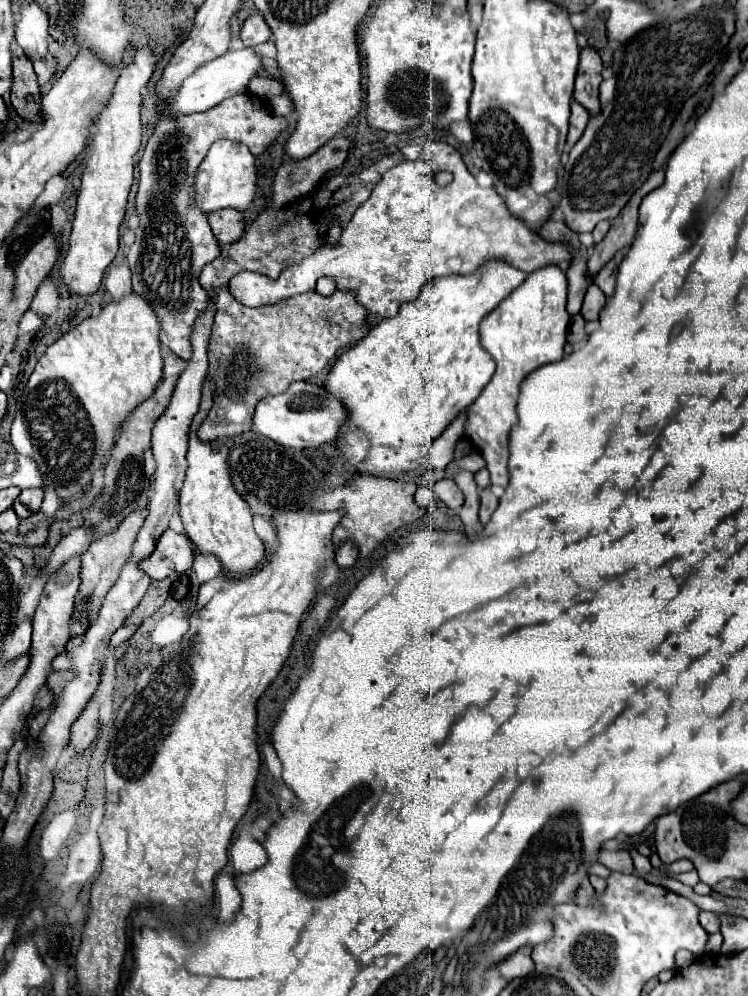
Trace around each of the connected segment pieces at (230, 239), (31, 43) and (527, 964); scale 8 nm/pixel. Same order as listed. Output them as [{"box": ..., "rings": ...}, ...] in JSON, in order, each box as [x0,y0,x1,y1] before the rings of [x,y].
[{"box":[208,209,246,243],"rings":[[[222,209],[222,211],[214,211],[208,215],[210,227],[216,235],[216,239],[220,243],[234,243],[242,237],[246,221],[244,221],[244,213],[236,211],[236,209]]]},{"box":[16,3,48,61],"rings":[[[26,3],[20,7],[20,19],[16,23],[16,41],[24,49],[26,57],[32,61],[44,61],[48,59],[48,15],[36,5],[36,3]]]},{"box":[496,949,534,979],"rings":[[[518,949],[518,953],[512,953],[506,961],[502,961],[502,965],[496,965],[496,969],[506,979],[516,979],[516,977],[524,977],[532,973],[534,961],[530,957],[530,951],[532,949]]]}]

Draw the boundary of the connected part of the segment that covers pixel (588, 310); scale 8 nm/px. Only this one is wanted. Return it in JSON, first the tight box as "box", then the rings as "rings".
{"box":[582,285,606,321],"rings":[[[590,285],[586,297],[584,297],[584,303],[582,303],[582,317],[586,321],[596,321],[598,319],[598,313],[600,309],[606,305],[606,297],[604,293],[596,287],[596,285]]]}

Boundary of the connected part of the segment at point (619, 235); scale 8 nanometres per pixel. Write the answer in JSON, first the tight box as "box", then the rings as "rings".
{"box":[588,169,664,275],"rings":[[[662,169],[654,171],[646,179],[646,185],[642,185],[642,189],[638,189],[638,193],[634,193],[634,197],[630,197],[630,201],[626,203],[622,213],[612,221],[612,227],[606,233],[606,237],[594,247],[594,253],[588,259],[588,275],[596,275],[614,257],[614,253],[618,249],[622,249],[624,245],[630,245],[634,241],[634,233],[638,229],[638,207],[640,207],[640,201],[650,191],[660,187],[662,183],[664,183],[664,171]]]}

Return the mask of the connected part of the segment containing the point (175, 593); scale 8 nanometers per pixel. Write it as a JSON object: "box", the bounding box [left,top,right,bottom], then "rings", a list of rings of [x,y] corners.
{"box":[170,575,190,599],"rings":[[[180,575],[180,577],[174,581],[170,595],[172,595],[174,599],[184,599],[184,597],[188,595],[188,591],[190,591],[190,579],[188,579],[188,575]]]}

